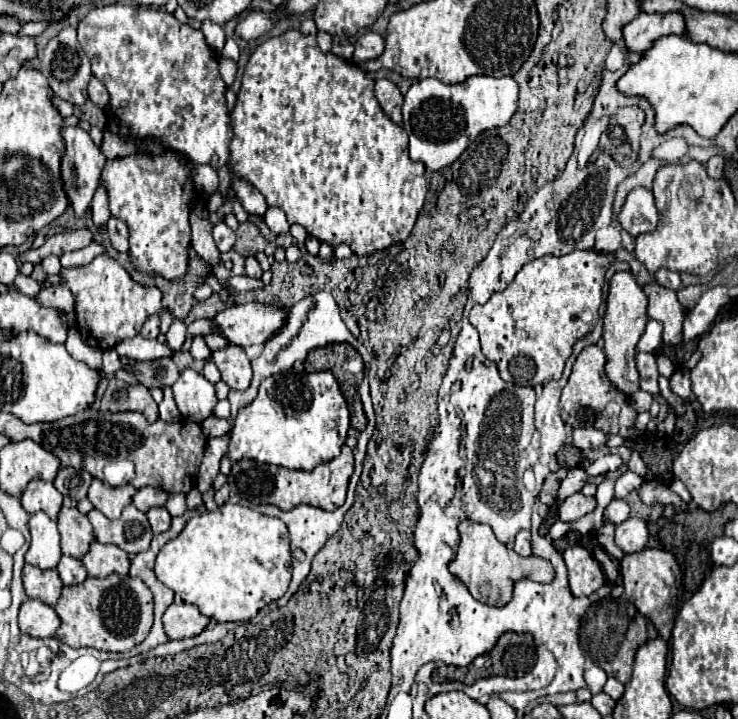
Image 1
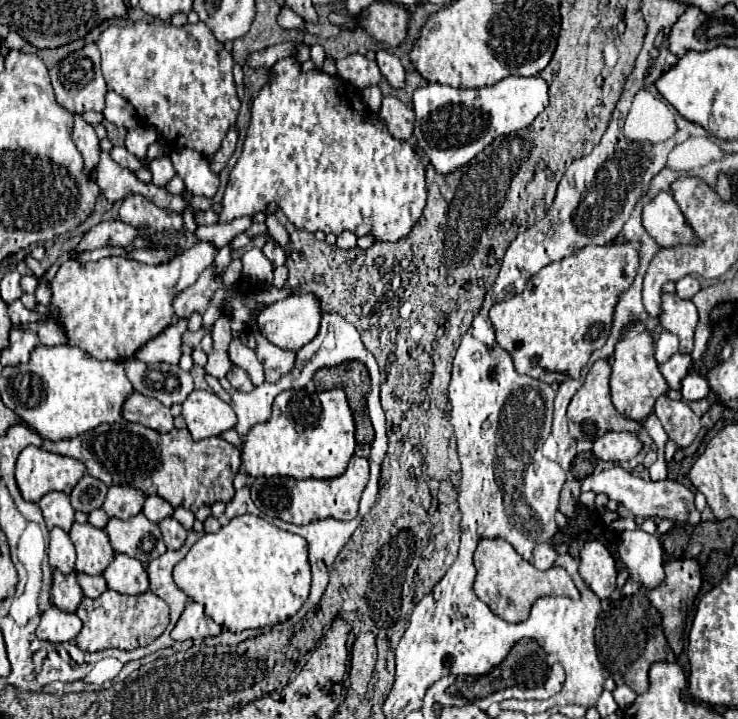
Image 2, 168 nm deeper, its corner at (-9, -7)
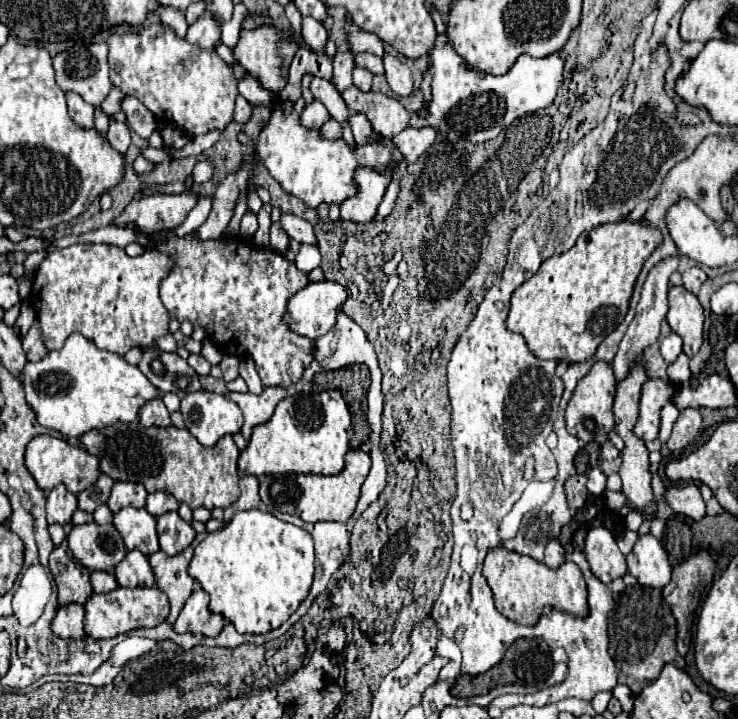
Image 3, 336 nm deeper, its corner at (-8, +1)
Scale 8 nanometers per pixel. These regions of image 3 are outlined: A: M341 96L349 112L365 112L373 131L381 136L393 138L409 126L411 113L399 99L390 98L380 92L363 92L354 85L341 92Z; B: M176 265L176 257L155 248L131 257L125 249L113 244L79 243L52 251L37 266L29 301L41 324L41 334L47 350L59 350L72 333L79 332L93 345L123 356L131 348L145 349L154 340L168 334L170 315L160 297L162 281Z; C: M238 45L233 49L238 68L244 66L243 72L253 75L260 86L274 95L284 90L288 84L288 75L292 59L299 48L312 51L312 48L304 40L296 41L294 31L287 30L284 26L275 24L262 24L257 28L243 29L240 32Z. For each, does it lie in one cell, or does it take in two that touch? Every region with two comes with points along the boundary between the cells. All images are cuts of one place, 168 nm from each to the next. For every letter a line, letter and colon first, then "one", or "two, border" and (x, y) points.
A: one
B: one
C: one

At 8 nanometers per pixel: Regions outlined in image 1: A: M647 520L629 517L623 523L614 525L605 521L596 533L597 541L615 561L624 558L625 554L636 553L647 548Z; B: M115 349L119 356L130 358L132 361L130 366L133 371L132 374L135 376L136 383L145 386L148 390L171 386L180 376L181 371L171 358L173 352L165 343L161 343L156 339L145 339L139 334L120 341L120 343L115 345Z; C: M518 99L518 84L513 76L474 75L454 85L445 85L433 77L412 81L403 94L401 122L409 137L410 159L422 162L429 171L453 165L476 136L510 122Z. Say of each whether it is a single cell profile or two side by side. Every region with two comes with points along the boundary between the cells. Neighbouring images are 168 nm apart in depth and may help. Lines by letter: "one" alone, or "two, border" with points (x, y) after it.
A: two, border (615, 526), (614, 541), (624, 554)
B: two, border (170, 357), (162, 356), (149, 360), (132, 361)
C: one

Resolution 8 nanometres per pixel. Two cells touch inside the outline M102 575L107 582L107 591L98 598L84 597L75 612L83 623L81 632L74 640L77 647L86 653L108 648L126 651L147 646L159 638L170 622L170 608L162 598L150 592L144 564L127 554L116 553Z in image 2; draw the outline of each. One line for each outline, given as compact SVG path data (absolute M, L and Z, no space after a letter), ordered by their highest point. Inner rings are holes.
M116 553L102 575L108 589L120 594L135 595L150 591L146 567L137 558L127 554Z
M107 589L98 598L84 597L75 613L83 626L74 642L86 653L108 648L126 651L147 646L163 634L170 622L169 605L150 591L128 595Z

